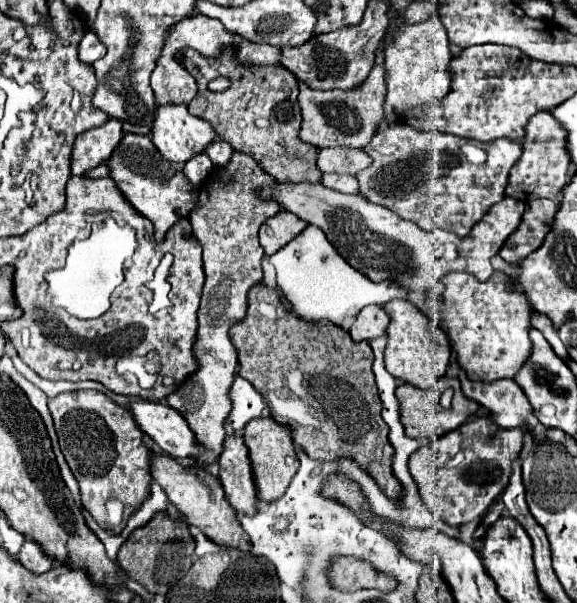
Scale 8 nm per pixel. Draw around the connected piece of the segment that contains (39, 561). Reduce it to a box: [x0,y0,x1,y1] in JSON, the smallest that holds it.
[18,539,52,573]

